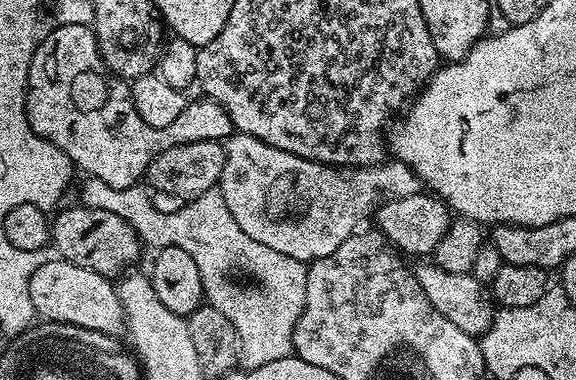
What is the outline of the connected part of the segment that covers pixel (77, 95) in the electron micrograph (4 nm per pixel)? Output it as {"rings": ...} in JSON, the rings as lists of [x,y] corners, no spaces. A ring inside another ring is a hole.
{"rings":[[[55,25],[43,38],[29,63],[25,104],[27,121],[33,127],[33,131],[41,139],[65,151],[76,170],[84,169],[82,172],[86,176],[101,179],[101,183],[109,183],[109,187],[129,189],[138,186],[144,180],[149,163],[153,163],[153,159],[157,159],[161,151],[169,151],[169,147],[198,141],[223,143],[232,136],[233,126],[225,107],[209,100],[208,97],[196,97],[196,101],[195,98],[188,100],[185,111],[181,111],[181,115],[177,115],[176,121],[169,123],[169,127],[149,127],[149,123],[145,123],[145,119],[137,115],[137,107],[133,107],[130,84],[107,70],[107,64],[99,53],[94,28],[86,25]]]}

